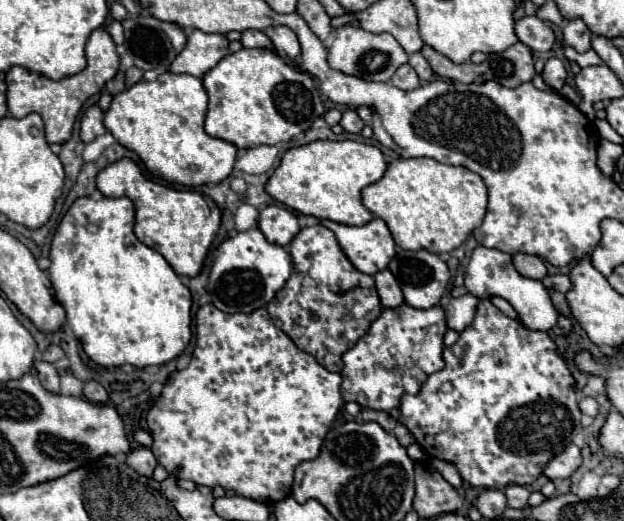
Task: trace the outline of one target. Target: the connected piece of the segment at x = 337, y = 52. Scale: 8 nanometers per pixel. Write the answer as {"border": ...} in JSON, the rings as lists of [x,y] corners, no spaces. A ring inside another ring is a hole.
{"border":[[[350,24],[334,28],[336,38],[328,48],[328,64],[330,68],[368,80],[368,82],[388,82],[398,66],[408,62],[408,54],[390,34],[372,34],[362,28],[354,28]]]}

